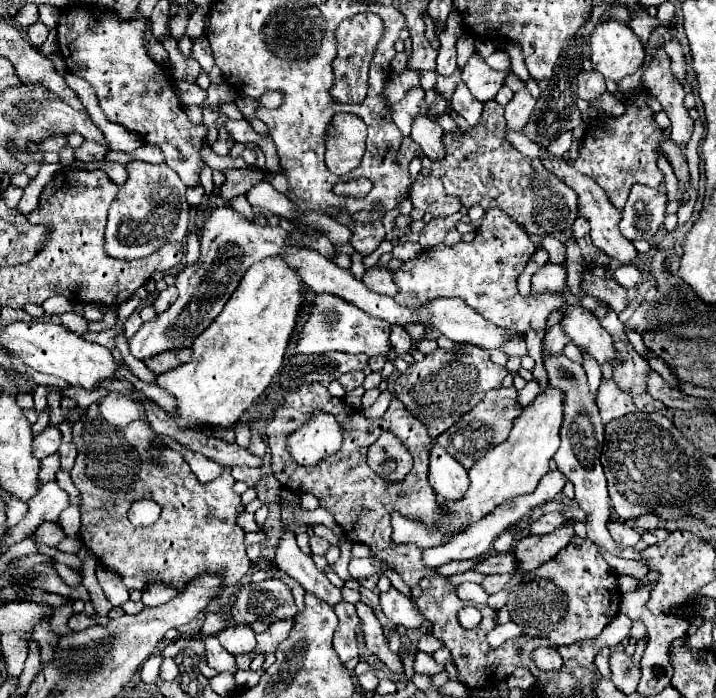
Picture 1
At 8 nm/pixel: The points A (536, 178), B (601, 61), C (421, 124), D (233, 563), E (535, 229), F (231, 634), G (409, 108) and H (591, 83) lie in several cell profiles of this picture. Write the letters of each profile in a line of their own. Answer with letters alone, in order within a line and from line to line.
A E
B
C
D
F
G
H

